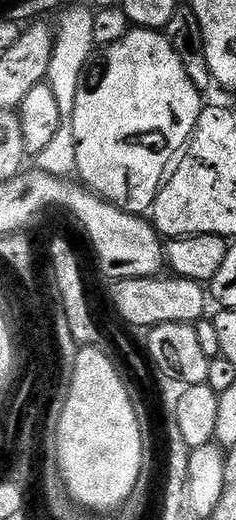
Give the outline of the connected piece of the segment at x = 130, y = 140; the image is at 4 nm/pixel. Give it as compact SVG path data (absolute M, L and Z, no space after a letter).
M131 27L130 32L124 38L120 38L120 42L112 45L110 54L100 54L93 61L92 67L85 73L84 79L78 87L77 94L72 97L72 104L74 104L72 115L74 118L76 166L78 167L77 179L85 187L89 188L91 192L101 196L103 200L110 201L117 208L123 208L134 216L142 216L149 213L154 207L154 200L158 196L158 191L161 190L164 181L167 179L168 169L171 167L172 161L190 142L190 135L193 134L196 122L200 118L204 107L202 98L204 98L203 93L193 84L192 79L188 78L184 62L180 60L180 55L173 49L165 34L153 28Z

